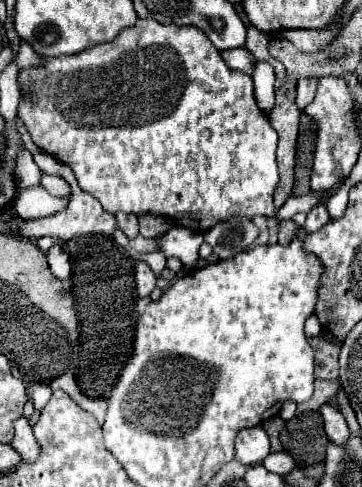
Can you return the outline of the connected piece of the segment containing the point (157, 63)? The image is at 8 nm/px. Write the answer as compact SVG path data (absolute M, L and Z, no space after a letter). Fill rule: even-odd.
M139 20L135 26L125 28L113 42L93 46L81 54L73 54L73 56L65 56L65 58L47 58L45 66L21 72L19 86L23 90L31 88L33 100L29 102L29 100L21 98L17 112L23 118L33 142L39 144L45 152L51 152L53 156L61 158L75 172L81 190L95 196L109 214L117 214L117 212L129 212L129 214L137 214L137 216L157 214L157 216L173 218L179 226L185 226L185 228L191 228L197 232L205 232L219 222L227 222L231 218L253 218L257 214L277 216L279 220L289 220L297 212L307 214L317 202L323 202L329 196L323 192L319 192L319 194L309 192L305 196L291 198L283 208L275 210L273 194L275 194L279 182L276 160L278 134L271 130L267 116L261 114L261 110L255 104L251 78L239 70L231 70L223 62L221 52L213 46L213 42L209 42L209 38L193 26L173 26L173 24L159 24L153 20ZM75 64L95 64L95 66L87 68L87 70L75 70Z

